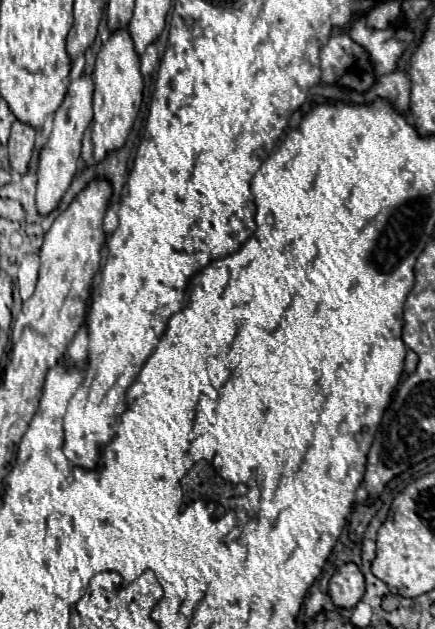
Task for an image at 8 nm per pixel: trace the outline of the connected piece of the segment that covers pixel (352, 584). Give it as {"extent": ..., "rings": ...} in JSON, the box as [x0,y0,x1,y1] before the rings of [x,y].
{"extent":[330,564,366,608],"rings":[[[356,564],[340,566],[330,578],[330,598],[338,608],[354,608],[366,592],[364,576]]]}

